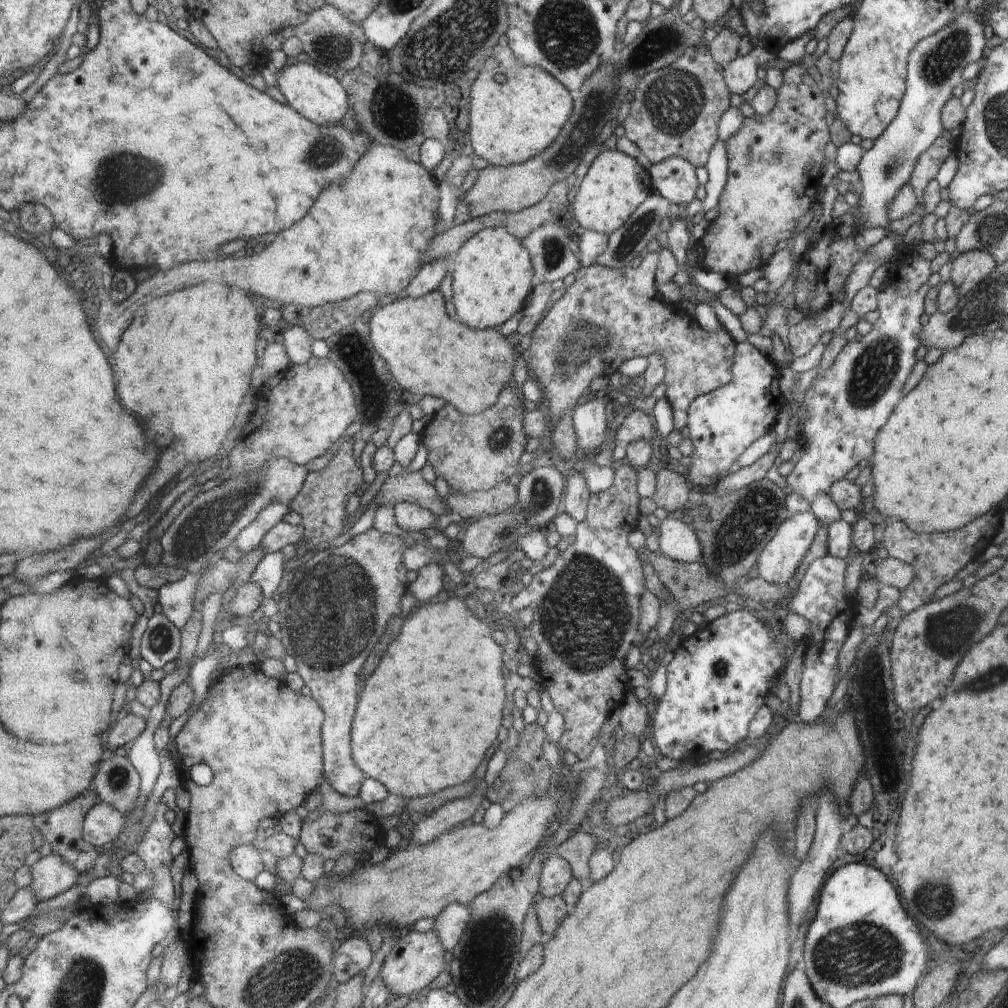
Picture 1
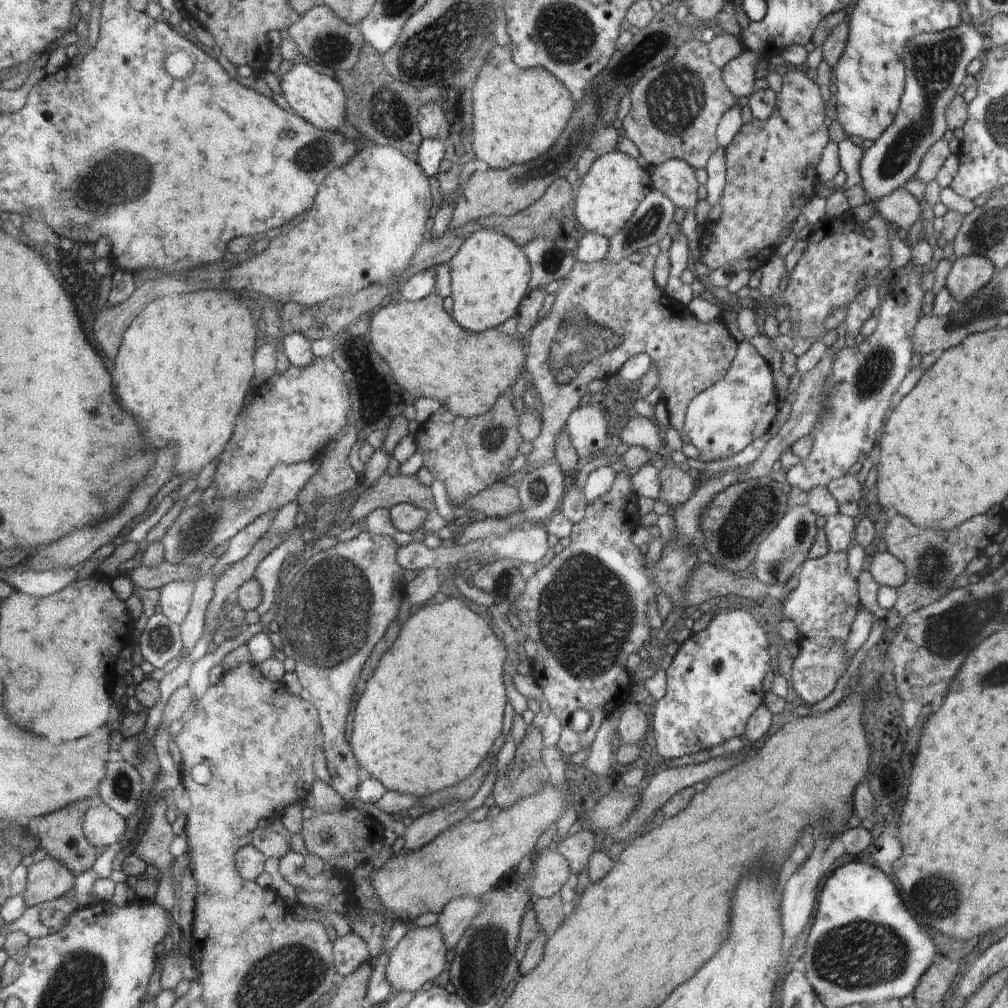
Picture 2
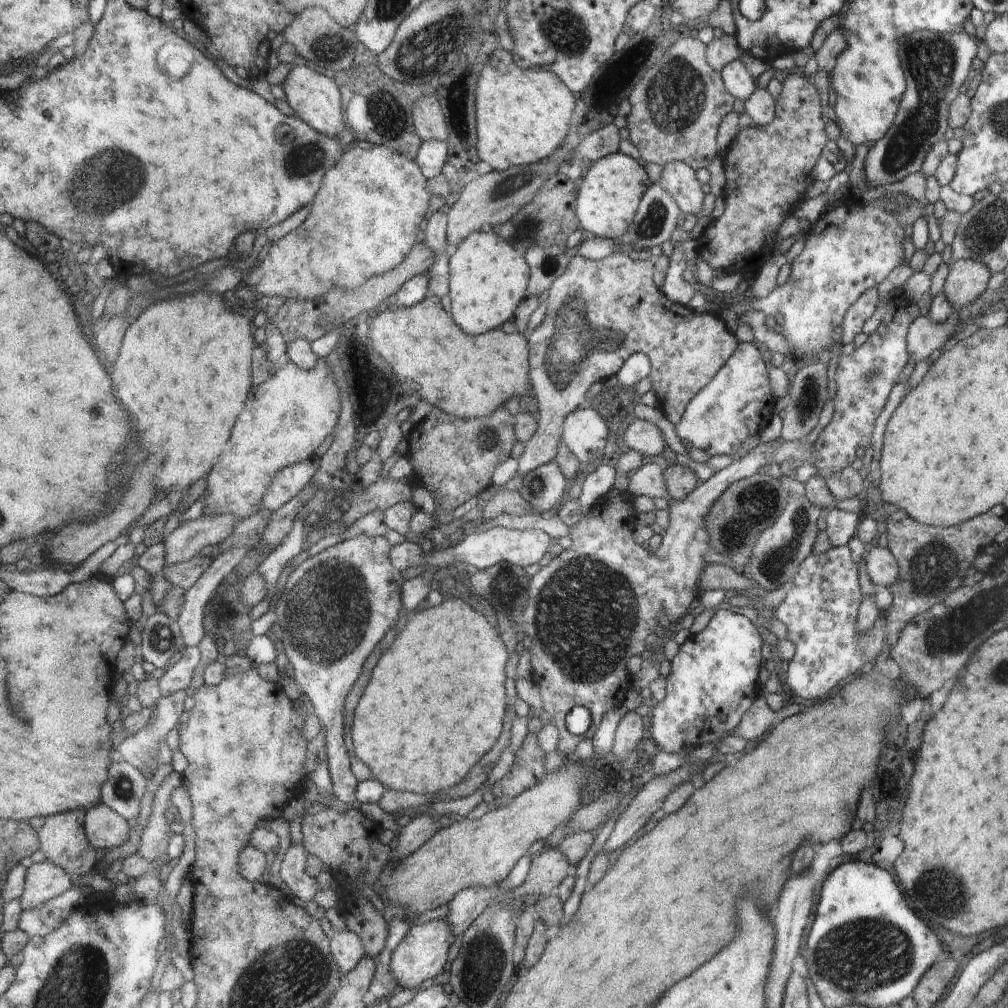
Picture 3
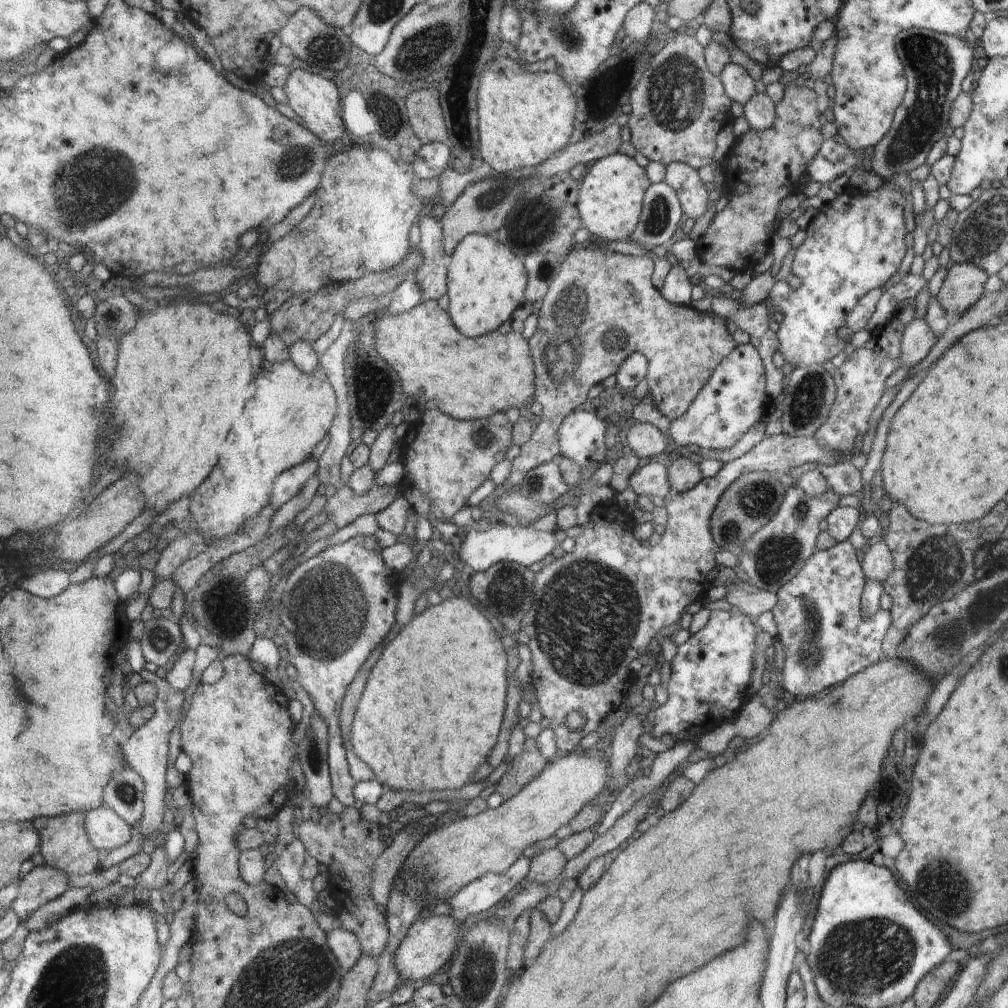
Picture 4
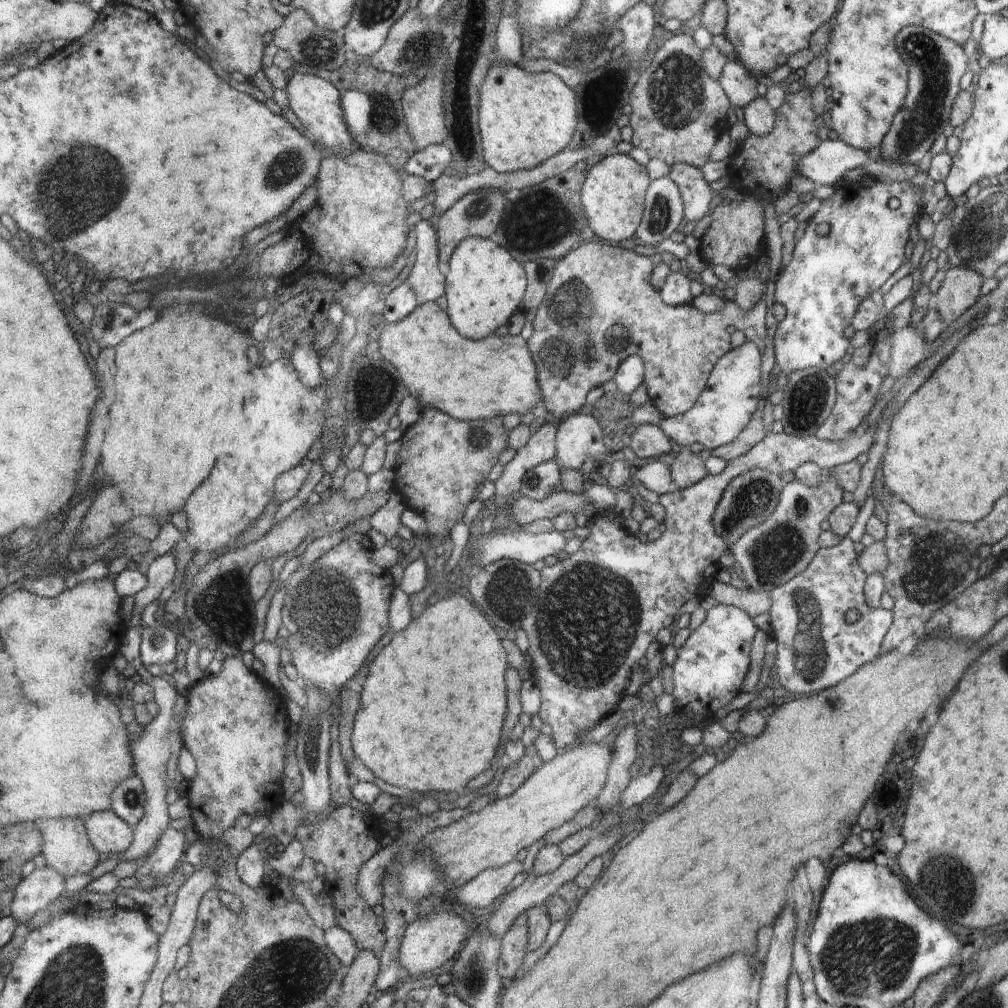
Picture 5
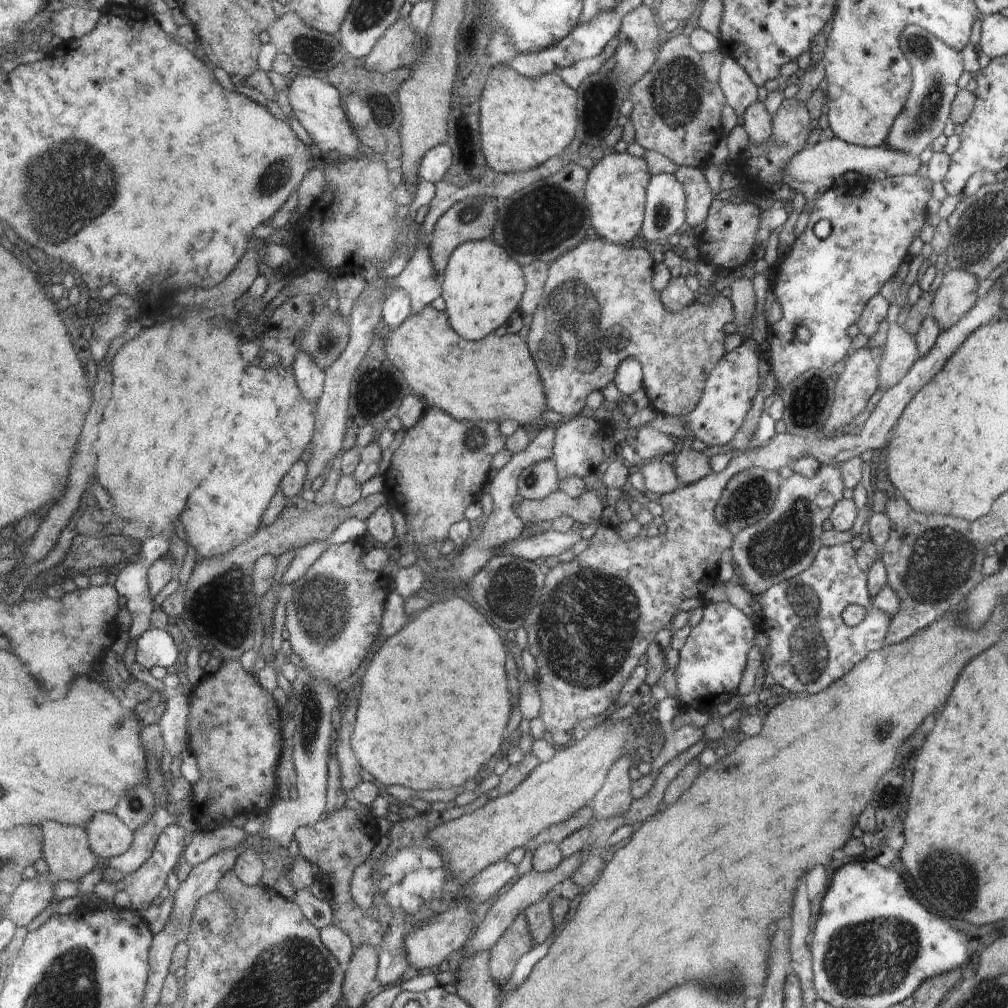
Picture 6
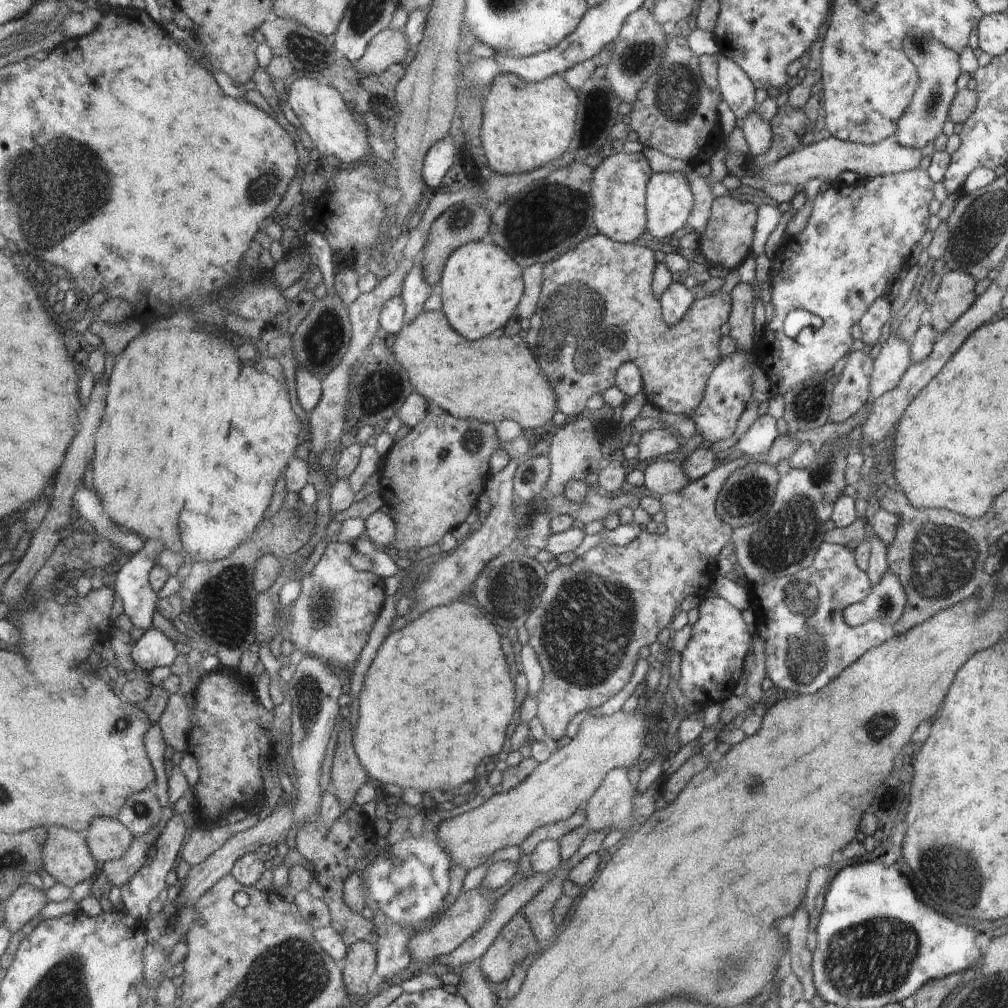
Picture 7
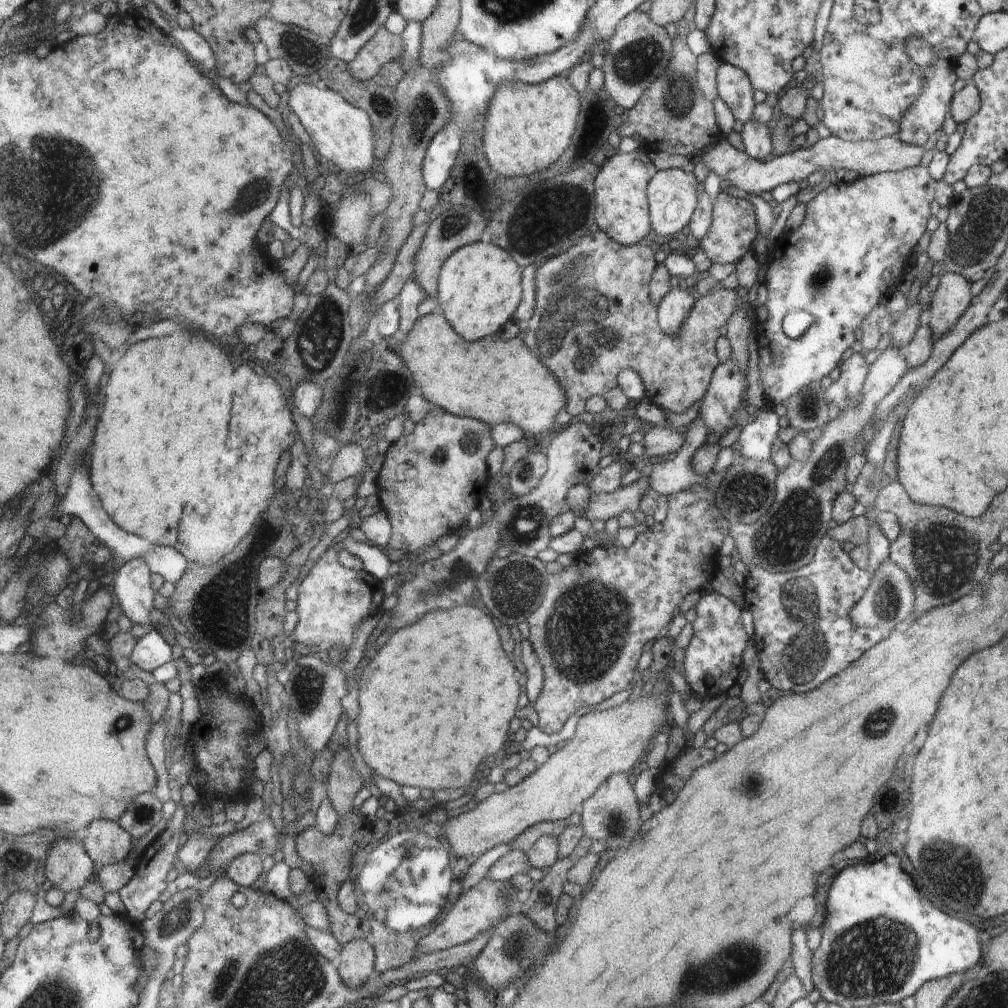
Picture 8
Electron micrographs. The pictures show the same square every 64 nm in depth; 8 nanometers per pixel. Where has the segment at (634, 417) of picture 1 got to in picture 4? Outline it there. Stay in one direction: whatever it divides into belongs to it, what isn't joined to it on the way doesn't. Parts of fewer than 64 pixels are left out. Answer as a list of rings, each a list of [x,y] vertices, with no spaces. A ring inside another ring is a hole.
[[[632,421],[625,430],[626,444],[636,458],[654,458],[670,449],[667,436],[652,423]]]

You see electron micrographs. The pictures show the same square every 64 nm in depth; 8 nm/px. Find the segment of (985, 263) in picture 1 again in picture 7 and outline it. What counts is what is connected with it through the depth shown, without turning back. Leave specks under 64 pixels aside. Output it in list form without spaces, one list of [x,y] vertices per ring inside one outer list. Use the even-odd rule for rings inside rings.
[[[944,270],[939,288],[930,298],[931,303],[929,310],[932,312],[932,317],[929,324],[932,324],[932,328],[940,334],[950,330],[950,328],[974,306],[974,298],[976,298],[976,296],[974,296],[973,276],[962,271]]]

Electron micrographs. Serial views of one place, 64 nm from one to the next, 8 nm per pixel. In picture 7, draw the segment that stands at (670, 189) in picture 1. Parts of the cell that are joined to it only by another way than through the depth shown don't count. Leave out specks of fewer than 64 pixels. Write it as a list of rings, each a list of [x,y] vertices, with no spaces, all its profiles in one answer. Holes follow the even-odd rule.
[[[695,166],[689,167],[688,172],[684,176],[686,176],[690,192],[694,196],[692,212],[690,212],[690,218],[688,218],[688,226],[691,226],[697,235],[701,235],[706,230],[714,196],[711,193],[707,178],[702,177],[695,169]]]

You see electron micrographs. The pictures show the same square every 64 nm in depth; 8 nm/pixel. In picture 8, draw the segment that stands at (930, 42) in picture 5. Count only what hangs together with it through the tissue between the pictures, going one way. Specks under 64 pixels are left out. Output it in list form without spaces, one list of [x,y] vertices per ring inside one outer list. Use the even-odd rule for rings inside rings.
[[[908,38],[906,52],[916,64],[922,66],[924,84],[922,84],[922,90],[920,90],[916,102],[912,104],[912,108],[908,112],[904,112],[897,135],[906,144],[924,147],[925,144],[932,144],[932,136],[936,136],[936,132],[940,132],[940,130],[944,132],[944,124],[948,124],[951,104],[954,102],[956,94],[956,84],[960,84],[960,76],[956,72],[958,60],[942,60],[938,56],[938,52],[934,52],[932,46],[928,46],[922,38]]]

